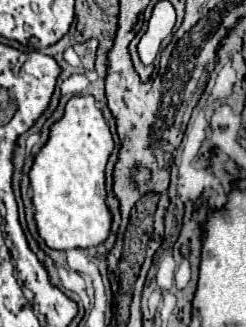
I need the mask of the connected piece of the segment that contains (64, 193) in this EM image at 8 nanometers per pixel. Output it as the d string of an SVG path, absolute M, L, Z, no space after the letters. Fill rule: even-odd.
M94 96L68 100L64 118L50 130L50 138L38 152L30 170L32 202L36 208L38 232L56 250L92 248L102 244L112 228L112 214L106 206L106 162L114 148L112 132L96 106Z

